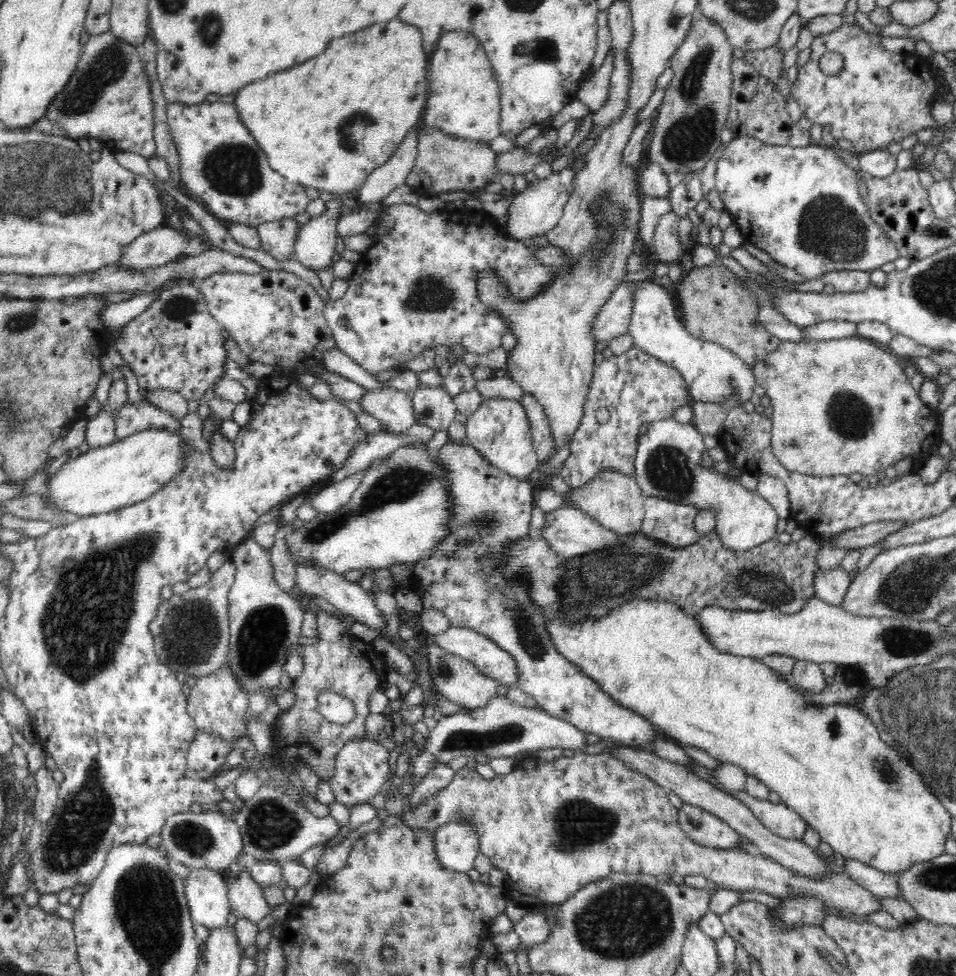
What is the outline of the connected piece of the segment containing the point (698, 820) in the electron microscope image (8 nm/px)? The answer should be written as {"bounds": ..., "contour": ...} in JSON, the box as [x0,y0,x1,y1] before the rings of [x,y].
{"bounds":[677,803,742,849],"contour":[[[683,803],[677,821],[692,841],[716,849],[742,849],[742,836],[717,816]]]}

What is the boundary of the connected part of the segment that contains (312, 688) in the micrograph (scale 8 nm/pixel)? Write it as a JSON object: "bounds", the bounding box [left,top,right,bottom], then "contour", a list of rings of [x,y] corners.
{"bounds":[267,613,380,782],"contour":[[[319,613],[317,622],[317,635],[314,644],[307,644],[303,652],[303,673],[293,680],[292,689],[295,693],[296,703],[288,711],[282,712],[281,716],[276,720],[276,728],[273,738],[273,752],[267,760],[273,762],[282,772],[284,765],[297,765],[298,774],[299,765],[302,763],[310,765],[316,772],[316,775],[326,782],[330,782],[334,778],[334,766],[336,754],[342,750],[342,746],[350,740],[358,740],[358,738],[366,738],[365,719],[369,716],[368,699],[372,690],[380,689],[380,686],[374,688],[366,688],[368,692],[360,692],[362,696],[358,698],[360,702],[353,702],[356,707],[356,718],[346,725],[335,724],[329,722],[322,717],[319,712],[319,698],[322,692],[337,692],[348,699],[352,699],[350,688],[356,682],[344,682],[344,670],[358,670],[358,666],[362,668],[370,668],[370,660],[376,656],[366,656],[366,654],[376,654],[376,650],[368,644],[362,644],[360,639],[355,638],[348,628],[340,623],[339,619]]]}

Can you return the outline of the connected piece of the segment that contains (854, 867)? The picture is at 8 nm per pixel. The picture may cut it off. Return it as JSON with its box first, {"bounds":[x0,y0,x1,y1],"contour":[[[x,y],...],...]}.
{"bounds":[843,859,900,899],"contour":[[[851,859],[845,860],[843,872],[876,897],[900,899],[900,887],[892,873],[880,872],[877,868]]]}

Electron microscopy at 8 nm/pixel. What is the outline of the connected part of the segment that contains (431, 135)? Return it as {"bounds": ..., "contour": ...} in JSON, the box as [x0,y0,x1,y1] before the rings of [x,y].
{"bounds":[406,125,500,195],"contour":[[[425,125],[419,130],[418,156],[406,183],[418,185],[422,190],[437,195],[455,190],[482,191],[488,183],[500,176],[495,168],[496,156],[487,143],[454,137],[438,127]]]}

